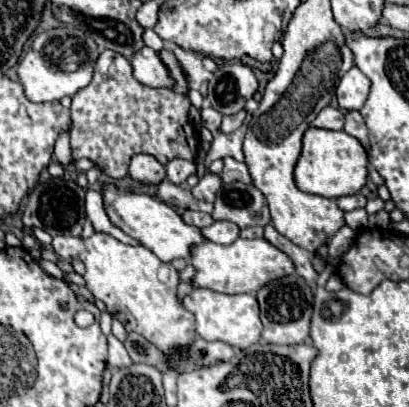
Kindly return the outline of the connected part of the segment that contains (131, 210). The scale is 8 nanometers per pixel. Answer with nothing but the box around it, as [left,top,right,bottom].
[101,182,203,262]

